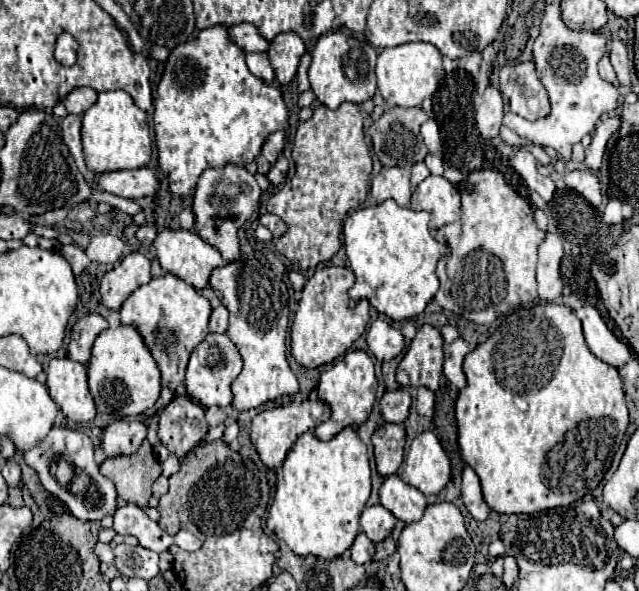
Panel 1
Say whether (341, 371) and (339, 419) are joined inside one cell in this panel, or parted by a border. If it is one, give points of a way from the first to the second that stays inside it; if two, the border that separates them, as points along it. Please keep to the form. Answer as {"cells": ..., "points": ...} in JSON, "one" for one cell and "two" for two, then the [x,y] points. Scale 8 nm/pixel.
{"cells":"one","points":[[338,395]]}

